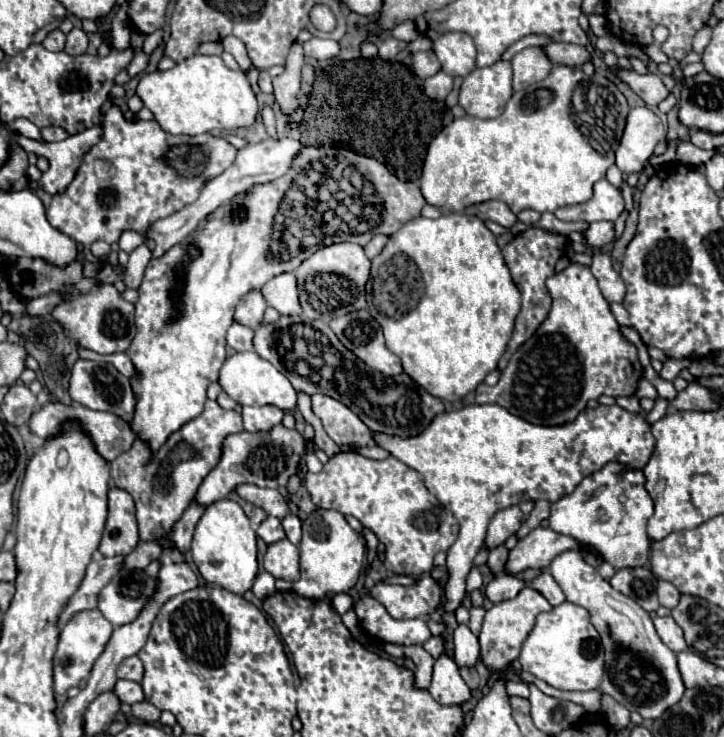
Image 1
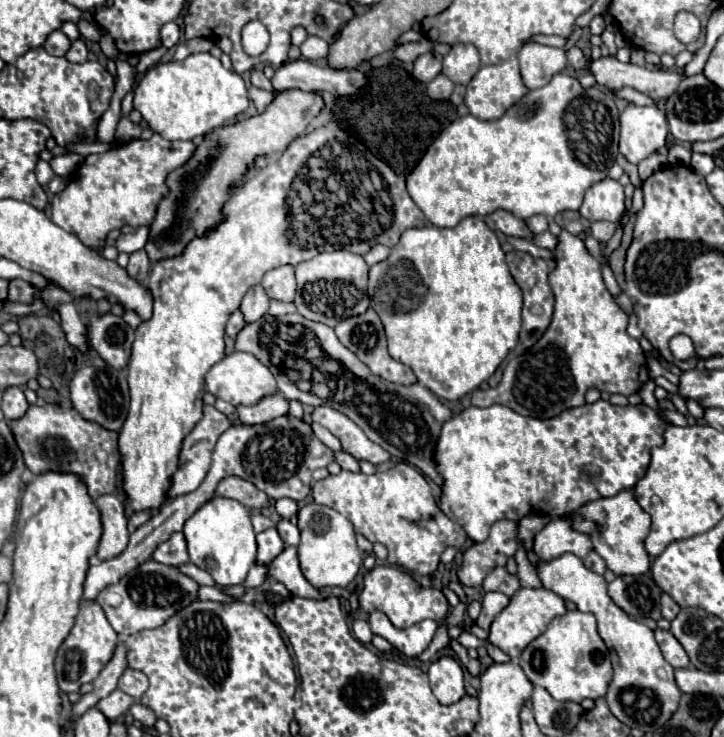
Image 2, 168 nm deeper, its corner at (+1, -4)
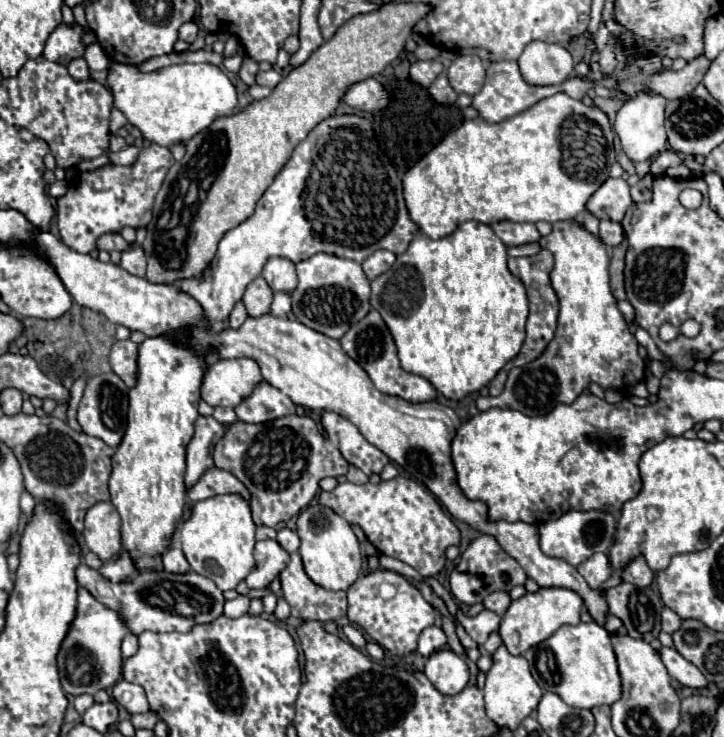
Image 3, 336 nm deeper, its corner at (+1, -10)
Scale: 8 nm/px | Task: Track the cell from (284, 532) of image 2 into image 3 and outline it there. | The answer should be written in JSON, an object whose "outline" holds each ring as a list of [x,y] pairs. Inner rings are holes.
{"outline":[[[288,527],[282,529],[282,531],[278,531],[276,541],[278,541],[288,553],[296,553],[298,547],[300,547],[300,539],[298,539],[298,535],[296,535],[294,531],[290,531]]]}

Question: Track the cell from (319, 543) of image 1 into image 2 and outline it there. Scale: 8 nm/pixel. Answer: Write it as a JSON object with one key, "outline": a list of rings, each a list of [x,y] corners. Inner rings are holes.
{"outline":[[[308,503],[298,511],[298,529],[302,535],[298,545],[300,569],[316,589],[328,585],[346,587],[358,575],[358,569],[362,565],[362,553],[356,545],[354,527],[344,515],[340,515],[332,507]]]}

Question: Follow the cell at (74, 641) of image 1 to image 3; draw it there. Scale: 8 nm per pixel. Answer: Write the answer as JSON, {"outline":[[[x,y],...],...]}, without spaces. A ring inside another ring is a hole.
{"outline":[[[78,589],[78,607],[76,607],[76,619],[70,625],[70,631],[66,639],[62,641],[60,653],[58,653],[58,671],[60,671],[60,683],[62,689],[70,695],[94,695],[100,689],[106,689],[114,685],[122,675],[122,653],[120,645],[126,637],[128,629],[120,621],[120,617],[106,609],[102,603],[98,603],[86,589]]]}

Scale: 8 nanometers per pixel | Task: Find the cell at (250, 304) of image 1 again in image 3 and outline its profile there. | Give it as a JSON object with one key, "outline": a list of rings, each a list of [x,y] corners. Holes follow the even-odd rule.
{"outline":[[[258,277],[254,279],[248,287],[246,287],[246,293],[242,297],[242,303],[246,305],[246,311],[250,317],[260,317],[260,315],[266,315],[270,311],[270,305],[272,305],[272,289],[268,287],[268,283]]]}

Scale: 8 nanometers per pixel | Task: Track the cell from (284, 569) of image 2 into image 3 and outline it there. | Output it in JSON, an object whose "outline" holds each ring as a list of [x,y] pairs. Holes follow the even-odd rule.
{"outline":[[[298,553],[290,555],[290,563],[280,573],[282,593],[292,607],[296,619],[318,619],[318,621],[340,621],[346,615],[346,593],[328,591],[314,585],[302,569]]]}

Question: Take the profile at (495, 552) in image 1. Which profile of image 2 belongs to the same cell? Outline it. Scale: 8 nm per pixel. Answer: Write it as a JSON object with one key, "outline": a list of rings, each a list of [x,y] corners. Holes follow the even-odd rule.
{"outline":[[[496,567],[488,573],[488,577],[484,579],[482,583],[482,589],[484,591],[500,591],[508,597],[512,597],[518,589],[520,589],[520,583],[518,583],[518,577],[510,575],[504,567]]]}

